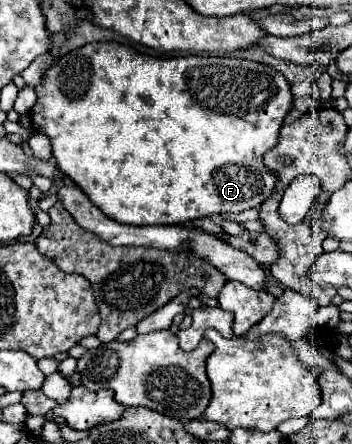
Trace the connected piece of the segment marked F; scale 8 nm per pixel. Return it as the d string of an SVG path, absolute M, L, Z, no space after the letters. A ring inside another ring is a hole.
M94 42L82 48L76 48L44 74L40 86L36 86L38 100L34 104L34 112L40 112L40 122L32 122L36 132L42 132L52 142L52 156L58 168L70 176L86 194L88 198L104 212L108 218L120 224L186 224L198 218L206 218L212 214L232 214L244 212L250 208L262 206L276 186L276 174L264 166L264 154L278 144L278 132L284 124L286 114L292 108L294 96L290 90L288 80L274 68L242 58L220 58L220 56L178 56L178 58L150 58L142 56L135 49L114 42Z

